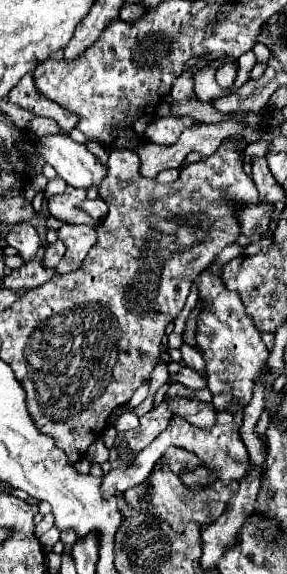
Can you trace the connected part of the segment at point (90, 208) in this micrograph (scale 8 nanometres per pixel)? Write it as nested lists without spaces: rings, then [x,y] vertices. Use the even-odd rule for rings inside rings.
[[[96,198],[96,200],[82,200],[82,202],[78,204],[78,208],[84,210],[86,214],[90,214],[96,224],[100,224],[100,222],[106,218],[106,214],[108,214],[108,206],[106,206],[106,202],[104,202],[102,198]]]

